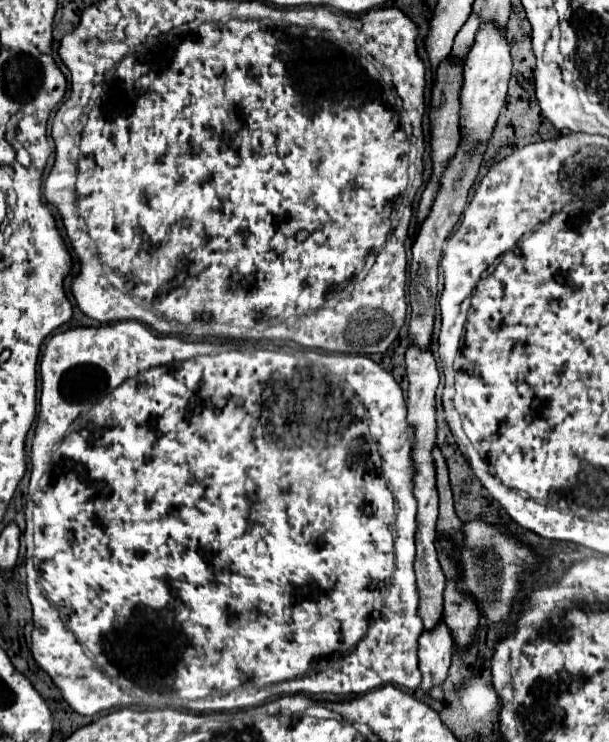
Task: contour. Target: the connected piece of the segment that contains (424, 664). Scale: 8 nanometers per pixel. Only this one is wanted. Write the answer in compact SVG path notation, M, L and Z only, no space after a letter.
M445 622L435 630L423 632L419 638L419 670L423 674L421 690L429 694L431 688L441 686L447 678L453 656L453 638Z

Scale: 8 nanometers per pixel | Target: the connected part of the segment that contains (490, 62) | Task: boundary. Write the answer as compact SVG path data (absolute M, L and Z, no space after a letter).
M485 24L485 28L477 32L477 40L465 60L465 84L461 90L461 130L469 140L487 140L491 136L499 110L505 104L511 72L513 58L507 32L497 32L497 28L489 28L489 24Z

